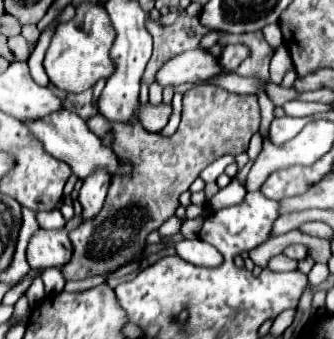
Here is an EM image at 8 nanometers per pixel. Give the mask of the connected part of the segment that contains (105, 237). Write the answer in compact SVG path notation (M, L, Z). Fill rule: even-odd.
M193 86L183 94L183 116L173 136L151 134L141 124L109 124L101 114L87 120L99 138L111 128L115 132L113 150L123 162L131 162L131 176L113 176L107 200L95 220L85 220L69 232L73 258L61 268L65 280L111 274L145 248L147 236L171 218L179 206L179 194L189 190L199 172L223 154L241 154L251 136L259 130L261 114L255 94L233 94L215 86Z

